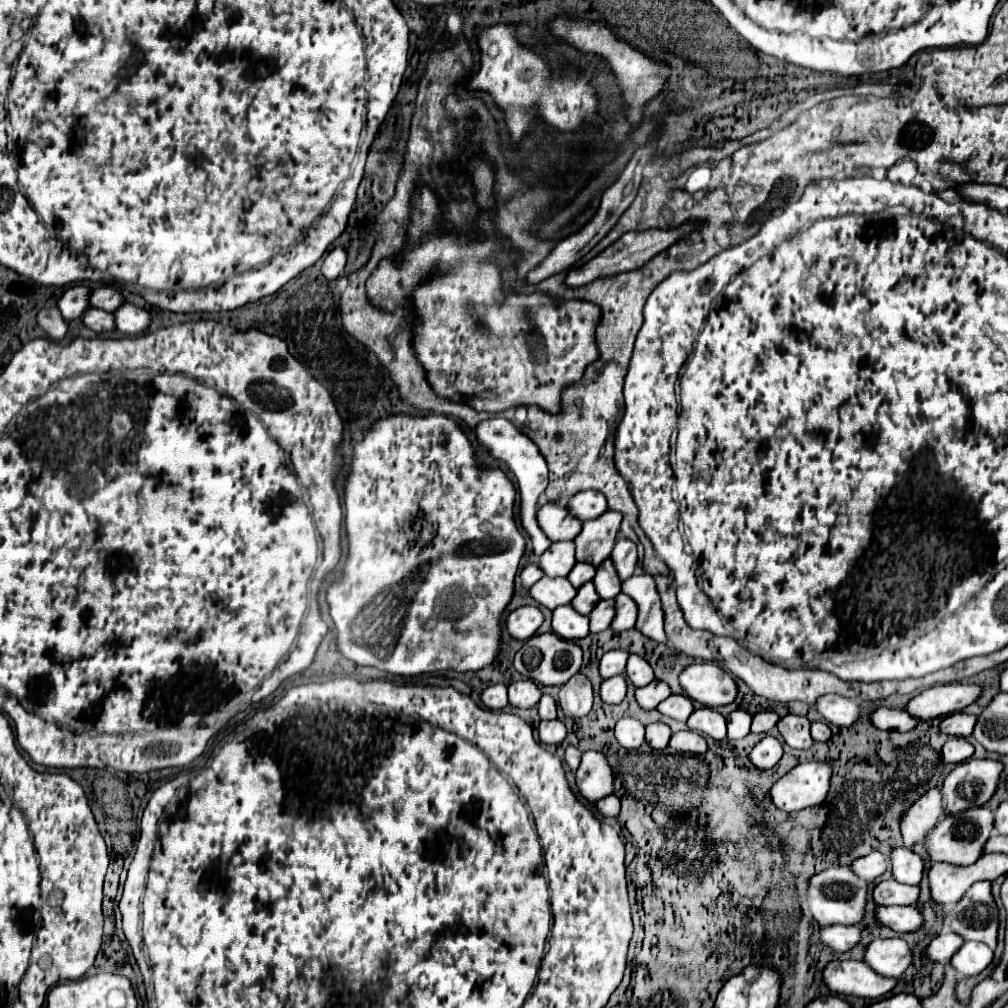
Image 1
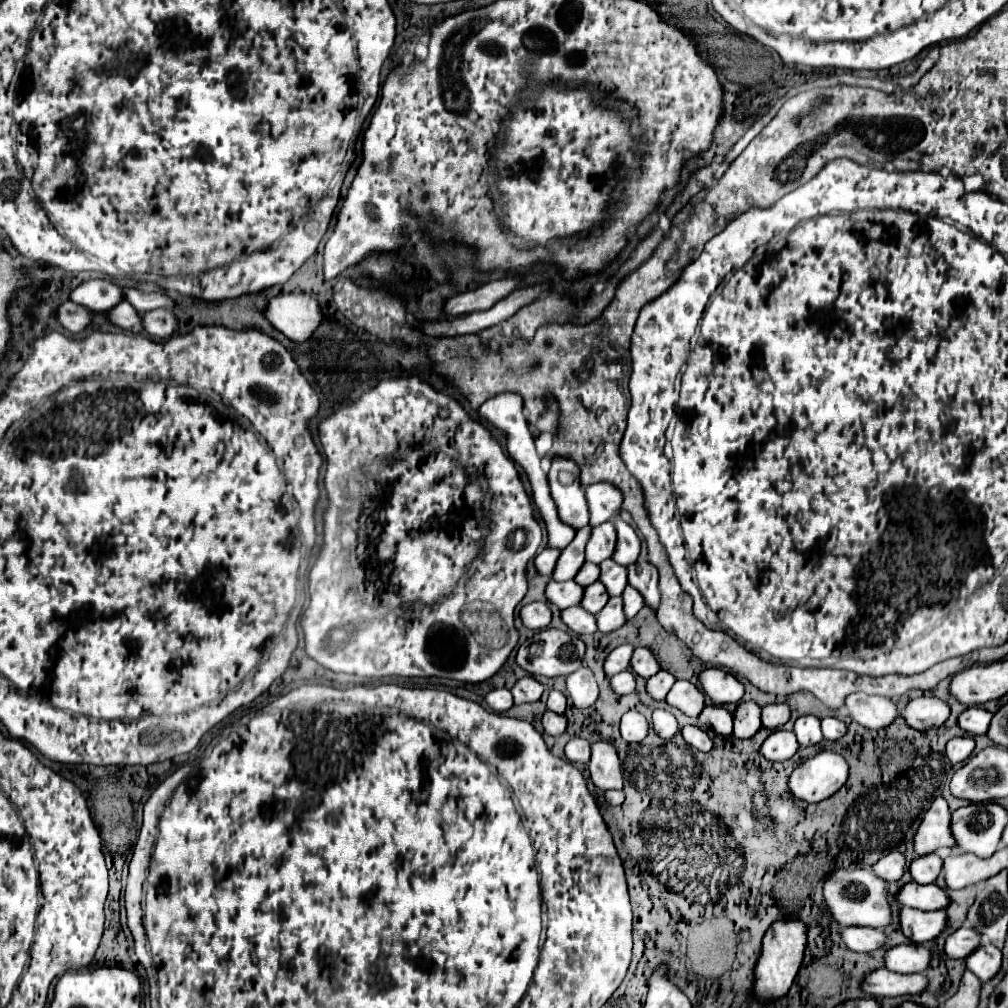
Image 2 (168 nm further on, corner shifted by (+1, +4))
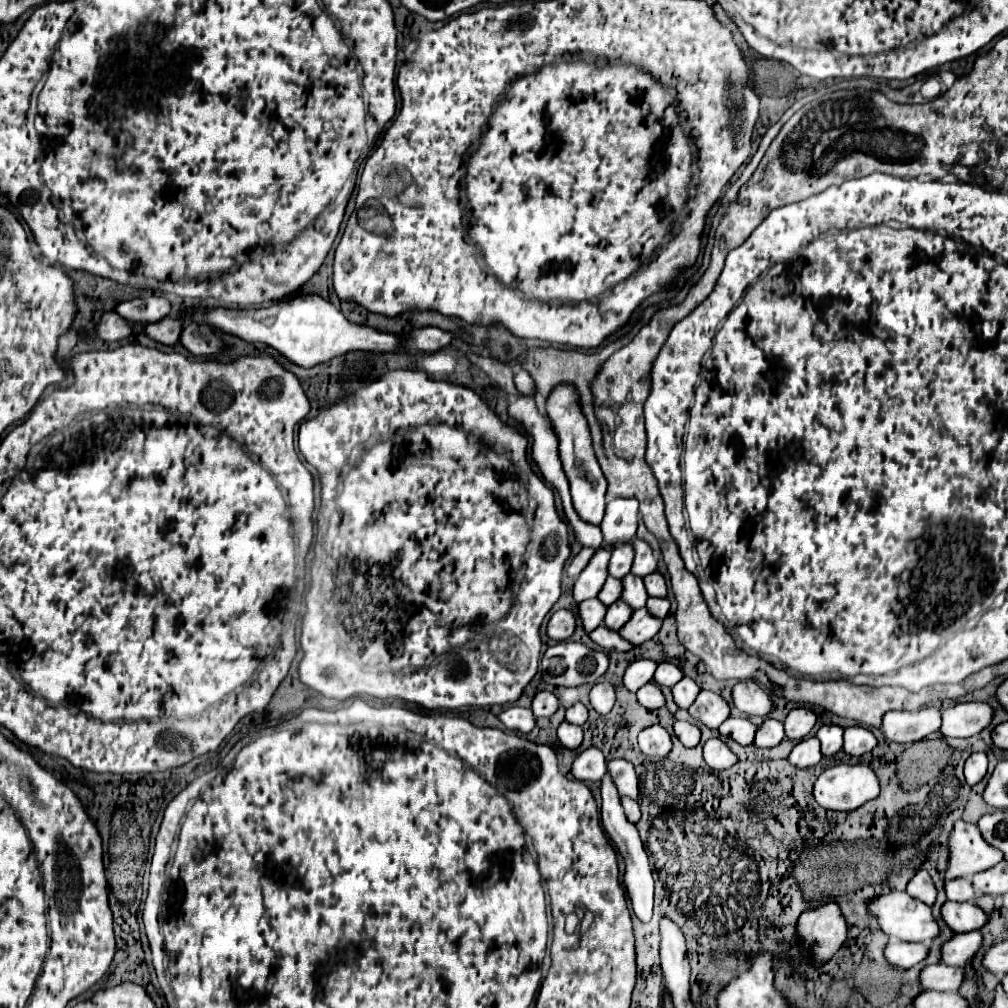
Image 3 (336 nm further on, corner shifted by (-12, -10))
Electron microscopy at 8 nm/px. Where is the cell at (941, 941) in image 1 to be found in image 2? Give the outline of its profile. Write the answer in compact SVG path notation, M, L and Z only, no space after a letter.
M960 928L956 930L954 934L948 936L946 940L946 946L944 946L944 952L946 956L950 958L968 958L974 950L980 948L980 934L972 928Z

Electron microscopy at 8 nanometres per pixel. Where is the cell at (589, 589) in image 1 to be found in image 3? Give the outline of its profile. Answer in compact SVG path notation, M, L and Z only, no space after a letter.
M617 600L615 604L611 604L607 608L607 614L605 614L603 624L607 628L611 628L611 630L619 630L631 618L631 614L633 614L633 610L623 600Z

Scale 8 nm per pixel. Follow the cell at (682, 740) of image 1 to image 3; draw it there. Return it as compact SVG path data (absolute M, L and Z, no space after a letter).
M711 738L703 744L703 758L713 770L727 770L737 762L737 756L719 738Z

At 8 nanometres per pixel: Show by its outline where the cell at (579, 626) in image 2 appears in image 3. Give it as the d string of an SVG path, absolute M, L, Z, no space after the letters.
M601 624L593 632L589 632L589 638L595 644L599 644L601 648L607 648L609 652L613 652L613 650L615 652L625 652L625 650L631 650L633 648L627 640L623 640L615 630L609 630L605 624Z

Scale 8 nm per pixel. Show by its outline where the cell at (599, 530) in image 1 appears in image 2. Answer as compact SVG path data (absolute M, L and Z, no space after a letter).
M604 522L598 528L592 528L592 536L586 546L586 560L592 564L600 564L612 558L616 548L616 530L610 522Z

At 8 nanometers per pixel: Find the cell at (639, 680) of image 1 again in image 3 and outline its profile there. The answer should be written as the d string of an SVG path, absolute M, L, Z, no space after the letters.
M661 662L661 664L657 666L657 670L655 670L653 682L659 684L659 686L671 688L671 686L675 686L681 678L683 678L683 674L681 674L681 670L679 670L675 664L671 664L671 662Z

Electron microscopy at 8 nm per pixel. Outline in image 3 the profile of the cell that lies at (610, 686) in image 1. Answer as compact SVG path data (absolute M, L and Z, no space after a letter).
M645 684L643 688L639 688L637 690L637 702L641 704L641 706L645 706L645 708L649 708L649 710L655 710L655 708L661 708L661 706L665 706L665 698L663 698L663 694L661 694L661 688L657 686L657 684Z

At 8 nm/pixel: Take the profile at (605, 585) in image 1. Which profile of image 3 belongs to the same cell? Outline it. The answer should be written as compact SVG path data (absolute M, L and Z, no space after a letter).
M629 572L627 576L623 576L621 584L623 584L621 600L627 602L627 604L631 604L633 610L643 608L645 602L647 602L647 598L649 598L647 592L645 592L645 586L643 586L643 578L639 578L639 576L635 576L635 574Z

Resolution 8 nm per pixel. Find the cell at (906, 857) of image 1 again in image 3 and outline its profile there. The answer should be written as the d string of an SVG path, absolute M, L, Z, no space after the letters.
M967 878L959 880L947 880L945 882L945 896L947 900L957 900L957 902L971 902L973 900L973 886Z

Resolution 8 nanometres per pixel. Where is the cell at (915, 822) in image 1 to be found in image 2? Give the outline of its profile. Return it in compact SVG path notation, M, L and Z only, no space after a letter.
M940 796L934 800L930 810L926 812L916 838L914 838L914 850L916 856L926 856L938 848L954 848L956 840L950 830L950 810L946 800Z

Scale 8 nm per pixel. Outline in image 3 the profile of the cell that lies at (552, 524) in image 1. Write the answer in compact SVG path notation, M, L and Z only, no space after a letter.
M563 384L557 386L549 398L547 398L547 416L553 422L555 434L559 438L559 458L563 464L563 470L567 474L569 486L571 486L571 496L573 496L573 506L577 514L587 520L587 524L599 526L603 520L605 512L605 490L607 490L607 480L595 460L593 448L591 448L591 434L587 420L579 408L579 396L575 392L575 386Z

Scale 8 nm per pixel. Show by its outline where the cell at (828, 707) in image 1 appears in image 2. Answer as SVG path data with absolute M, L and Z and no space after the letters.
M850 694L850 698L846 698L846 706L850 716L862 724L864 728L872 728L872 730L880 730L890 726L896 716L896 702L886 698L886 696L870 696L870 694Z

